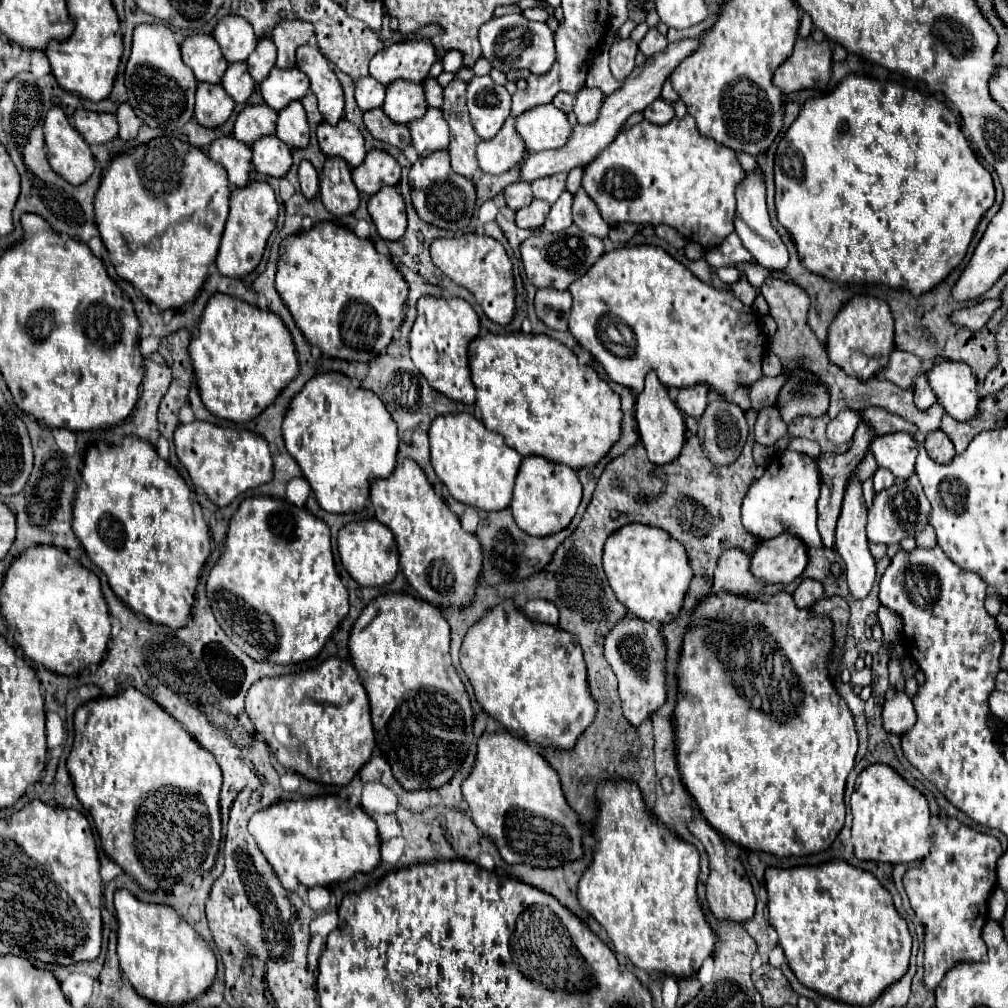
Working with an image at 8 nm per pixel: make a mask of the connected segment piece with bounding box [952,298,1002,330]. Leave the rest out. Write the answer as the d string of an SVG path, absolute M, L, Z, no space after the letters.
M996 298L996 300L984 300L970 308L962 308L952 314L952 322L958 326L964 326L968 330L980 330L992 318L994 310L1000 308L1000 304L1002 304L1002 300Z

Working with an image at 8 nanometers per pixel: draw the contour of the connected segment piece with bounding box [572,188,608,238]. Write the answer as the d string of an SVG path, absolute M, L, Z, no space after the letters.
M580 188L580 192L574 196L572 214L574 214L574 224L580 230L584 230L586 234L592 234L598 238L608 236L608 224L600 218L600 212L596 210L592 198L588 198L588 194L584 194L584 188Z

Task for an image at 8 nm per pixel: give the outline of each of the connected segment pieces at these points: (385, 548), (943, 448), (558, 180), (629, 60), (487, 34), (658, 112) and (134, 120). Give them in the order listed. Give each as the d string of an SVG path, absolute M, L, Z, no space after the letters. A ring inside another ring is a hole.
M374 518L344 526L338 534L338 550L344 568L360 586L390 584L398 572L398 548L396 548L394 534L388 530L388 526L380 524Z
M936 430L934 434L926 434L924 448L926 448L930 458L934 458L936 462L942 462L942 464L944 462L952 462L954 454L956 454L950 438L942 430Z
M552 174L550 178L538 178L536 182L530 182L534 198L554 204L560 198L560 194L566 190L566 176L568 174Z
M618 40L610 46L610 72L616 80L624 80L634 70L634 56L638 52L638 46L630 40Z
M496 18L488 20L480 28L480 46L484 58L498 70L510 72L510 70L530 70L532 74L546 74L552 68L554 62L554 34L544 22L528 22L528 20L504 20L508 22L508 36L496 36ZM518 32L518 34L514 34Z
M656 100L656 102L652 102L652 106L648 106L648 110L642 110L642 114L644 114L644 118L648 120L648 122L652 122L652 124L666 124L666 122L670 122L672 118L674 118L674 110L672 110L672 106L670 104L666 104L664 100Z
M120 104L116 116L118 116L118 126L120 126L120 138L134 140L138 136L140 126L142 126L140 118L134 114L134 110L128 104Z

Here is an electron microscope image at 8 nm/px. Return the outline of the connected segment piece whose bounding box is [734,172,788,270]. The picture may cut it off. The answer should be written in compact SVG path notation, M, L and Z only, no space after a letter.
M760 172L748 174L748 178L736 190L736 200L738 200L738 208L736 208L734 224L736 224L736 234L740 236L744 246L754 254L754 258L760 266L784 270L788 266L788 250L786 250L784 242L780 240L778 232L770 224L770 214L766 208L766 188L764 188Z

